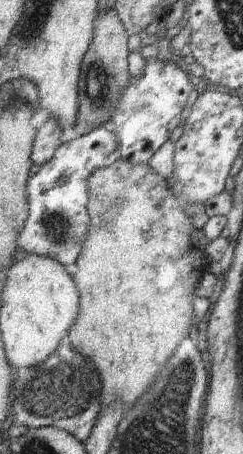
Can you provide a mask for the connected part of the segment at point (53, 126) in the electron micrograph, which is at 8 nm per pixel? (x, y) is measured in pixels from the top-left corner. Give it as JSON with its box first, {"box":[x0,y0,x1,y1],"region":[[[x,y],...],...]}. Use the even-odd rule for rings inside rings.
{"box":[31,117,63,166],"region":[[[49,117],[41,125],[31,156],[36,166],[48,164],[55,157],[56,151],[63,145],[62,132],[62,127],[58,121],[54,121],[54,117]]]}

